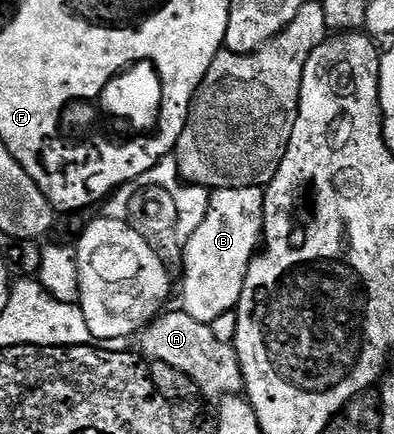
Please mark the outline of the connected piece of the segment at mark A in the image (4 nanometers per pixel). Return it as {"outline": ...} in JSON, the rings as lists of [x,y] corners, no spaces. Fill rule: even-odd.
{"outline":[[[175,309],[161,313],[139,331],[139,353],[149,363],[161,361],[185,373],[197,385],[201,395],[209,394],[209,399],[239,395],[244,389],[244,377],[235,345],[231,341],[223,342],[209,323],[194,320],[194,316],[185,314],[183,309]]]}

